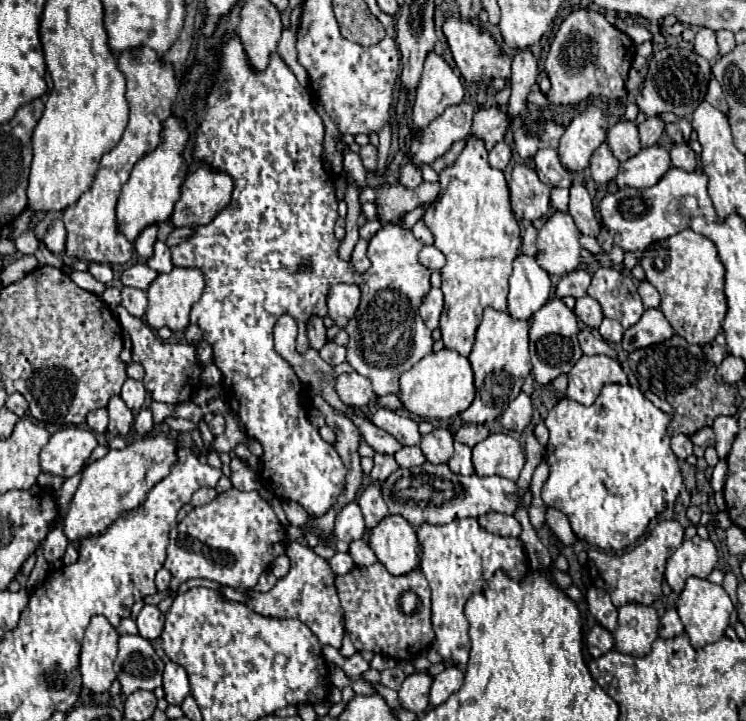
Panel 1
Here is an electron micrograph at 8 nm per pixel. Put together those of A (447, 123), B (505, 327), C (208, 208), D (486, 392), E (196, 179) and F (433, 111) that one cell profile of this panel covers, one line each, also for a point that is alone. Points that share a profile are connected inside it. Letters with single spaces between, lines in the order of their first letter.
A
B D
C E
F

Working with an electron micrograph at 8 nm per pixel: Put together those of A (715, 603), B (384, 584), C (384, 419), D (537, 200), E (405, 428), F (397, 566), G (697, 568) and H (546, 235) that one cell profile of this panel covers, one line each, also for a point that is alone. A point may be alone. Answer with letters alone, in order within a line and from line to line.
A
B
C E
D
F
G
H

